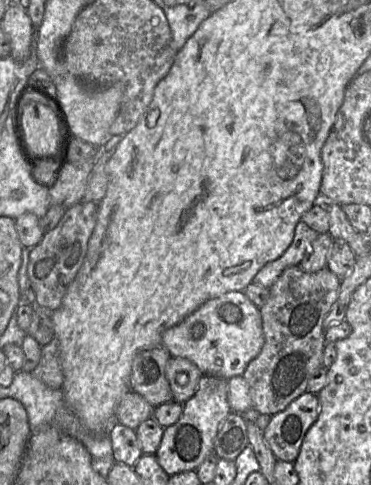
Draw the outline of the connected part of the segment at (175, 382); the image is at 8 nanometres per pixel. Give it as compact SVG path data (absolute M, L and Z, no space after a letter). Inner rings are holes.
M170 357L165 368L173 394L173 401L187 402L196 392L202 371L195 363L184 357Z

